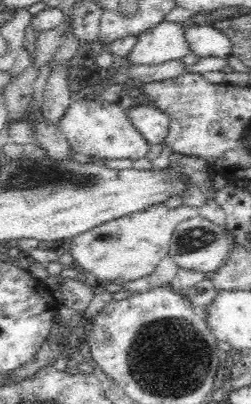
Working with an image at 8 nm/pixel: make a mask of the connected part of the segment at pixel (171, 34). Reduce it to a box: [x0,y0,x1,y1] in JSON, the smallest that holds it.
[126,21,191,65]

